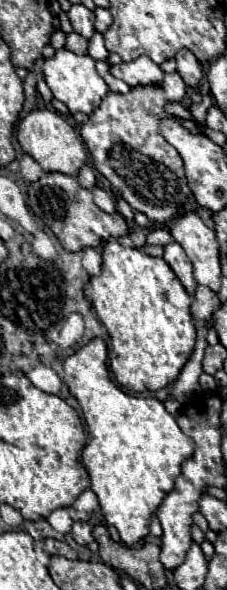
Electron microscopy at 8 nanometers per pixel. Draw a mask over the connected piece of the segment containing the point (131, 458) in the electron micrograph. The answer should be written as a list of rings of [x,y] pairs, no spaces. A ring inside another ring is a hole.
[[[101,338],[67,356],[63,368],[65,384],[77,398],[89,428],[89,440],[81,450],[81,458],[89,472],[91,490],[99,498],[105,522],[117,528],[127,546],[133,546],[149,534],[151,516],[173,490],[181,464],[193,454],[193,440],[181,432],[163,402],[127,394],[111,382],[107,346]]]

